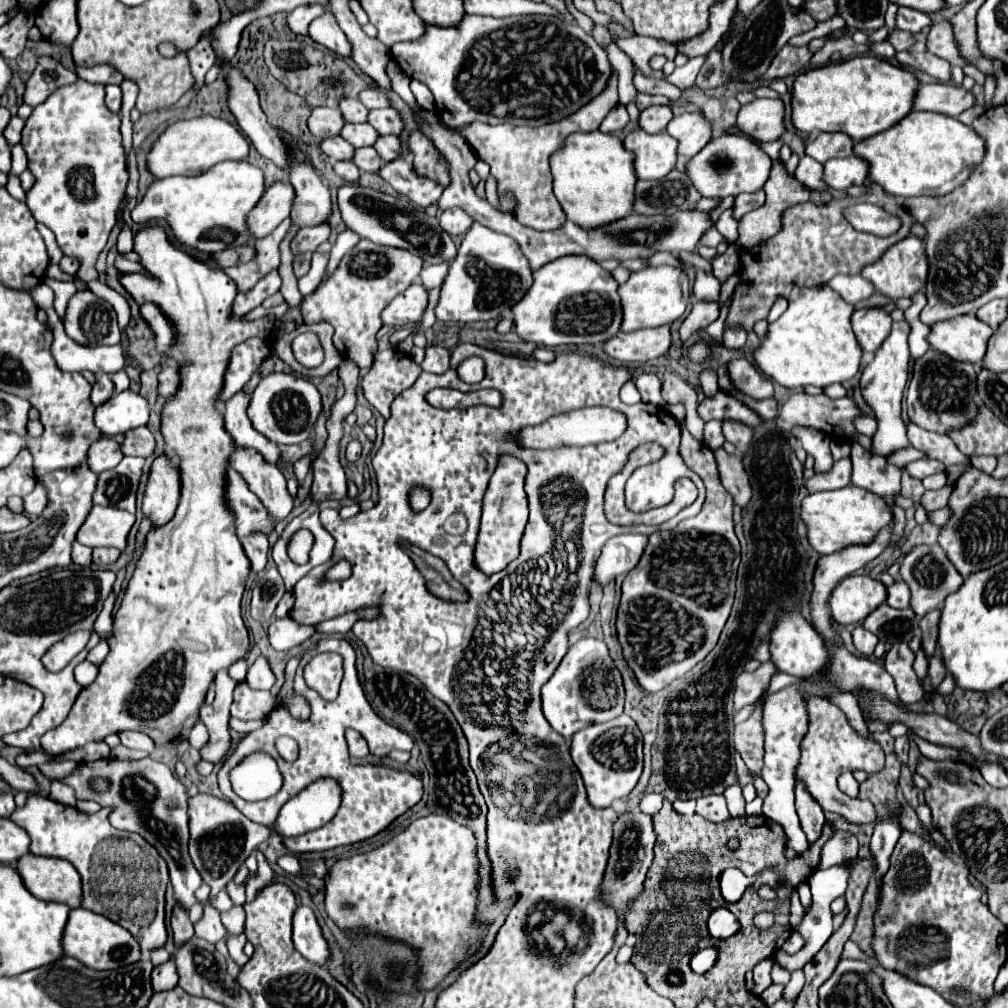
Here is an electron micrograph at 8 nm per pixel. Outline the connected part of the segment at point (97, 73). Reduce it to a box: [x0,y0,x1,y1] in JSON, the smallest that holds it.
[74,63,122,85]

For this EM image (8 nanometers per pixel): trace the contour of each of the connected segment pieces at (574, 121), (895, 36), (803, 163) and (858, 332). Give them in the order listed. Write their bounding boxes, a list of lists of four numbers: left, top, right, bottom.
[[460,71,618,231],[890,31,914,51],[794,157,828,189],[852,309,890,351]]

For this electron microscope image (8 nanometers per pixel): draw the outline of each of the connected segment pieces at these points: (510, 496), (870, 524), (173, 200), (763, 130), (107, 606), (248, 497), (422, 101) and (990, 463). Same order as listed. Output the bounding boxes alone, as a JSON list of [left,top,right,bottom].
[[474,455,528,575],[802,485,894,555],[132,161,264,253],[736,99,786,143],[94,593,116,639],[224,467,274,539],[410,81,434,109],[972,457,996,473]]

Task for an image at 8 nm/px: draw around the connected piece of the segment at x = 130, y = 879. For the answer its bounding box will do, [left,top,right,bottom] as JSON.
[10,795,168,953]

